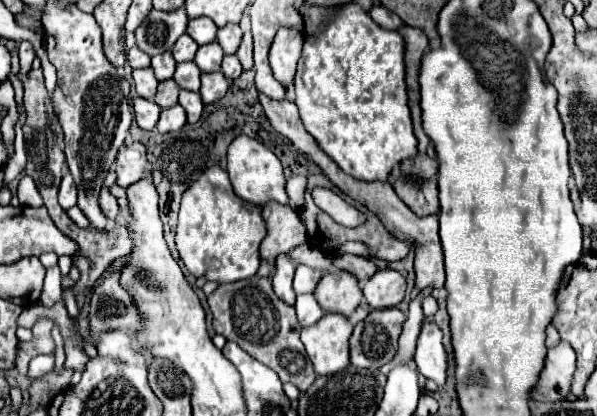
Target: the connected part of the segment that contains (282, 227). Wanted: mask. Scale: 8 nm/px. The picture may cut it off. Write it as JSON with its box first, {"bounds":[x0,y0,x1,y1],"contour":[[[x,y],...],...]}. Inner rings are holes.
{"bounds":[260,202,304,264],"contour":[[[278,202],[262,206],[262,216],[268,234],[260,244],[260,258],[274,264],[278,254],[304,242],[304,224],[290,206],[282,206]]]}

